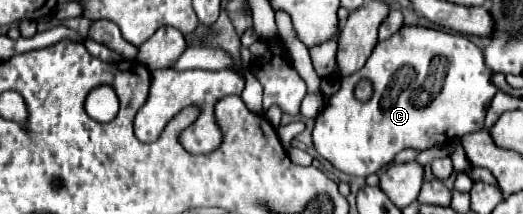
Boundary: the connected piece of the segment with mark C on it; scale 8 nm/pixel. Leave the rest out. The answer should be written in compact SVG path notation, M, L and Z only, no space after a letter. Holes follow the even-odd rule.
M405 25L389 41L377 43L363 69L343 77L339 91L327 99L329 103L325 105L323 113L315 119L313 145L315 151L321 157L325 157L331 165L335 165L339 171L353 177L367 177L391 165L395 155L407 147L415 147L423 151L433 145L443 145L453 137L463 137L465 133L473 133L481 129L483 127L481 107L483 107L483 123L485 123L487 103L491 103L495 93L497 89L491 83L491 71L483 61L483 53L467 37L443 33L437 29ZM433 63L445 63L445 73L441 73L441 77L435 75L435 71L431 69ZM363 77L369 77L375 87L375 93L367 103L357 101L353 93L357 81Z

